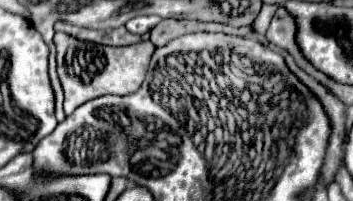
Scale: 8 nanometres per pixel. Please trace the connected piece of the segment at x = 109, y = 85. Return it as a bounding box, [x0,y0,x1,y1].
[56,32,154,116]

